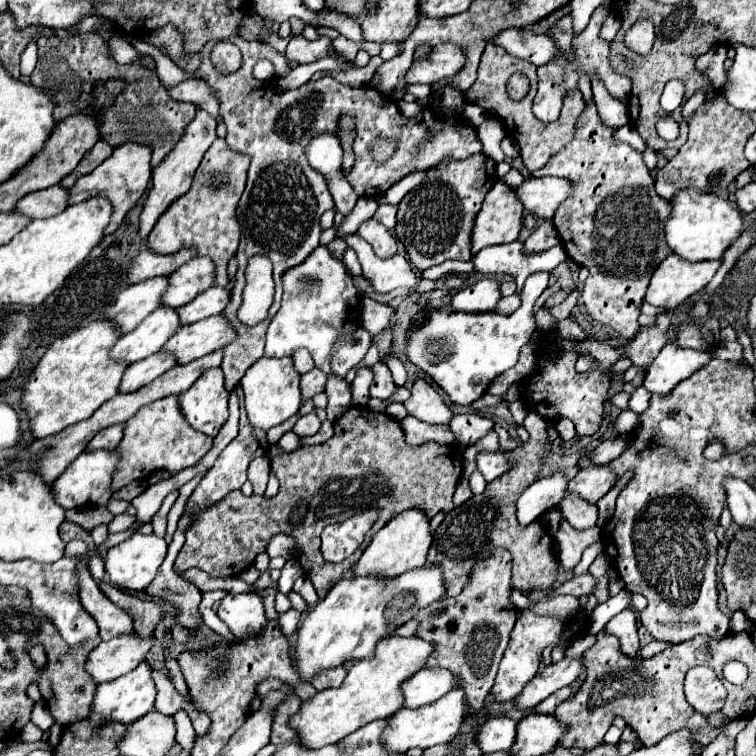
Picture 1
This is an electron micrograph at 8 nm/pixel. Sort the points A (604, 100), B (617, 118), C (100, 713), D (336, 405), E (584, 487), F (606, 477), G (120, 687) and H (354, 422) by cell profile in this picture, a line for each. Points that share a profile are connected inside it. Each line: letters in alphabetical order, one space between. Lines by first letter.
A B
C G
D
E F
H

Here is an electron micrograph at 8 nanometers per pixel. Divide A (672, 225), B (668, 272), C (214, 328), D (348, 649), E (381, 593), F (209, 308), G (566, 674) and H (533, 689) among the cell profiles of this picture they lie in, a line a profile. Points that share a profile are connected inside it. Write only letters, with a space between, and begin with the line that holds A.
A
B
C
D E
F
G H

